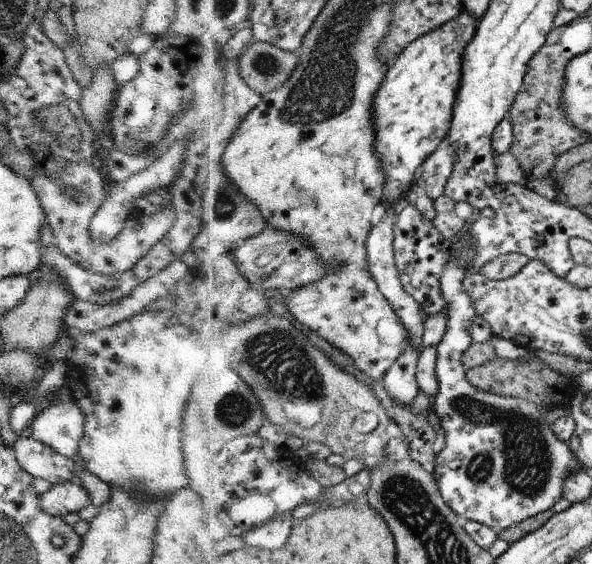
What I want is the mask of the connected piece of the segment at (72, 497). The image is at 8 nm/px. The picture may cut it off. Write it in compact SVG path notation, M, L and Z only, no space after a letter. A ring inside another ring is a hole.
M75 481L56 484L40 495L40 507L48 515L61 518L68 514L77 514L90 505L87 491Z

